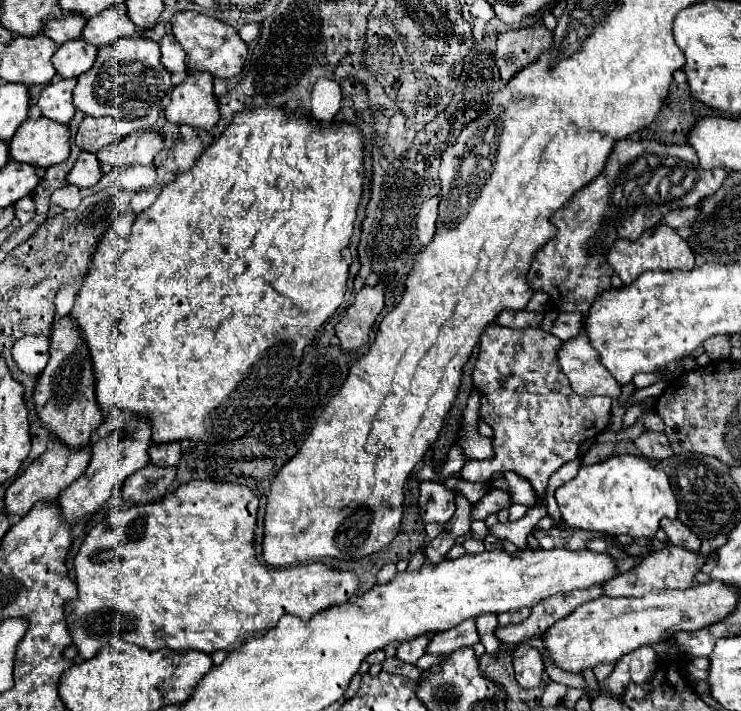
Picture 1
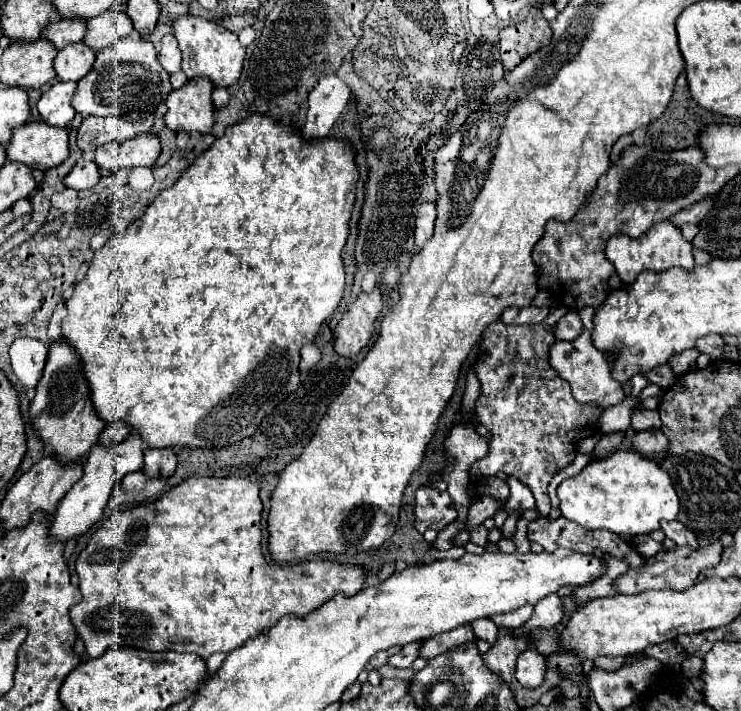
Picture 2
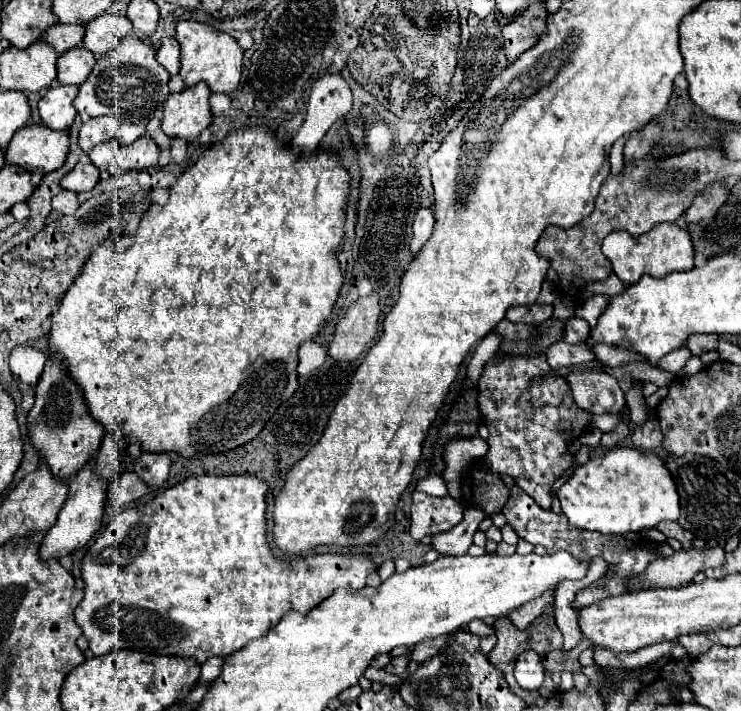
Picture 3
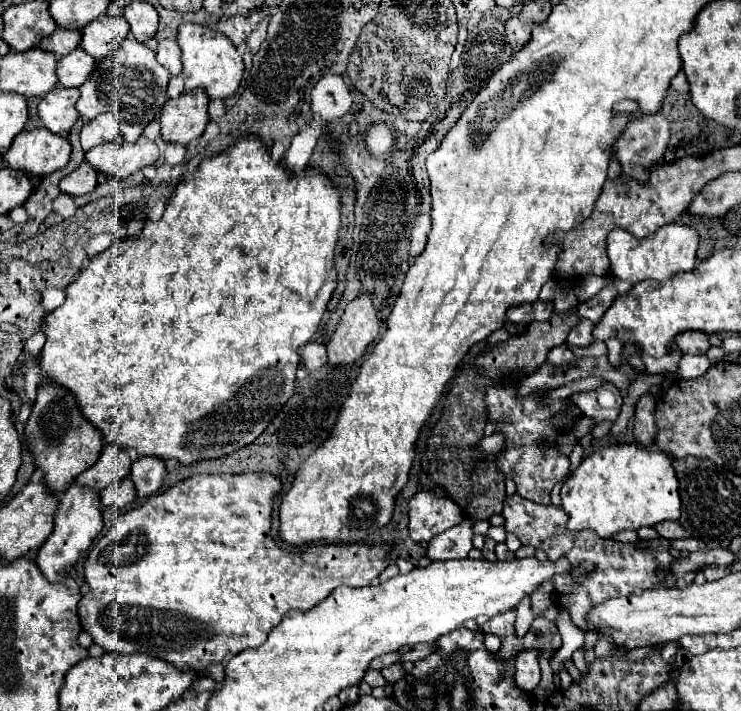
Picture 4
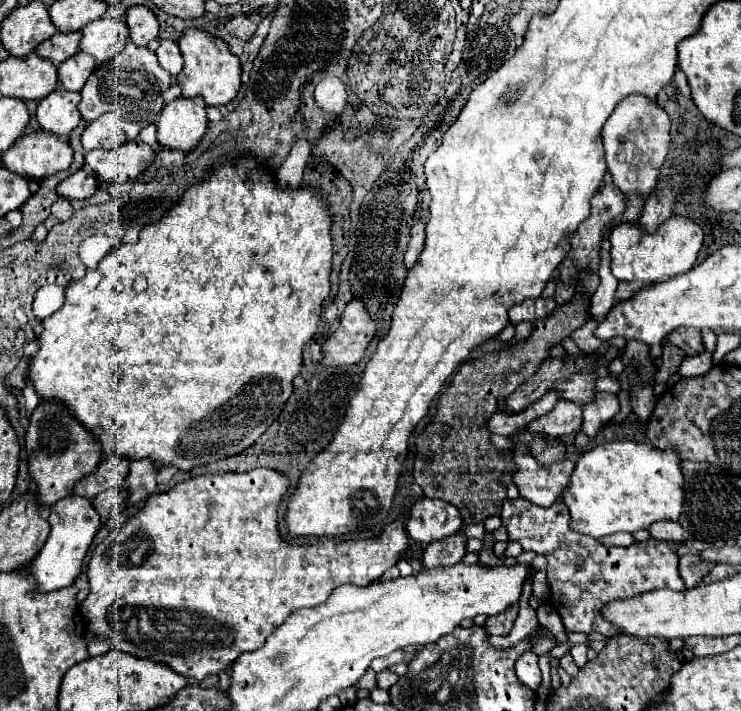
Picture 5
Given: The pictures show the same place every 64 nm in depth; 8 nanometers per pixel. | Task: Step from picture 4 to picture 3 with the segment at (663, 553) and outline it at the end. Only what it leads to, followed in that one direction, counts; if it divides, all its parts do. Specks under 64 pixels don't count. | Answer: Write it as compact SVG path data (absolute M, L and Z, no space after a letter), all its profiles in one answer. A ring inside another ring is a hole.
M514 486L514 490L510 492L510 498L504 504L502 512L508 520L508 526L512 526L514 532L522 540L526 540L534 546L542 544L548 550L548 554L554 554L556 550L568 550L570 554L574 554L580 560L592 560L596 556L602 556L608 562L608 568L610 566L614 568L614 574L610 580L606 576L600 576L600 580L596 580L592 586L588 586L576 594L576 600L572 602L572 608L576 608L576 610L582 610L584 606L590 606L592 602L600 602L606 596L618 596L618 594L628 592L626 582L630 578L640 576L648 568L648 564L654 560L654 550L656 550L654 542L648 542L648 540L646 540L646 544L642 540L632 542L632 540L626 540L622 536L604 536L604 534L600 536L598 532L586 532L586 530L582 532L578 528L572 528L568 524L568 520L564 518L564 514L554 514L552 510L540 508L526 492L518 490L518 486Z

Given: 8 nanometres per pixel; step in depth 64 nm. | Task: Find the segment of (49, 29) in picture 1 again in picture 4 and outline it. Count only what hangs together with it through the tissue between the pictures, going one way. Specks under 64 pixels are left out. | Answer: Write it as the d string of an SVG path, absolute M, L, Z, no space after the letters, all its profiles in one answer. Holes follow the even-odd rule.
M58 28L48 38L42 38L38 48L44 50L44 52L54 54L56 60L58 60L58 58L70 54L72 50L76 50L80 46L80 40L82 40L80 30L62 30L62 28Z

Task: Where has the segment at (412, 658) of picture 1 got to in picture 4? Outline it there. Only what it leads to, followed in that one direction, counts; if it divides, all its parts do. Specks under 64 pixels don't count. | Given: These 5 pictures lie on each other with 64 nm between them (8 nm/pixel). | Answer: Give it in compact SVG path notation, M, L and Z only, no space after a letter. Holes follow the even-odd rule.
M392 664L392 666L388 666L388 668L382 668L380 670L380 674L388 680L388 682L398 682L402 676L404 676L404 672L402 672L402 664Z

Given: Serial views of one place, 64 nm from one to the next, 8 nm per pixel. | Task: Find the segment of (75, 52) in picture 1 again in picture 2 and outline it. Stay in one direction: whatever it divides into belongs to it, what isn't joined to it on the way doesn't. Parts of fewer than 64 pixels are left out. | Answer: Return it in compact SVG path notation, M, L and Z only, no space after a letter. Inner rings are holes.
M84 42L62 48L54 60L58 80L60 82L68 82L68 80L80 82L80 78L84 78L92 70L94 58L96 58L94 50L88 48Z

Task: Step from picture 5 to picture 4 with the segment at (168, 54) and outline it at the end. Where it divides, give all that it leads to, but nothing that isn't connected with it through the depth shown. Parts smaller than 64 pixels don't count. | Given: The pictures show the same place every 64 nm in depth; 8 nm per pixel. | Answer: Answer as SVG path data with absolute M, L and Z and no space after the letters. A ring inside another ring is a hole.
M160 40L156 54L158 54L158 62L164 68L168 68L172 76L180 74L182 62L180 62L180 48L178 48L176 40Z

